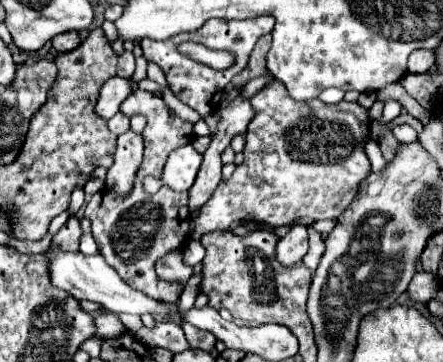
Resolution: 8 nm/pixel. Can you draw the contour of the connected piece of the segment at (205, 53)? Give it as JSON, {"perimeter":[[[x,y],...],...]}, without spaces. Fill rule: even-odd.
{"perimeter":[[[182,43],[178,47],[178,51],[182,55],[186,55],[186,57],[190,57],[190,59],[202,63],[202,65],[212,67],[212,69],[228,69],[236,61],[234,53],[230,53],[230,51],[214,51],[214,49],[208,49],[204,45],[200,45],[200,43]]]}

